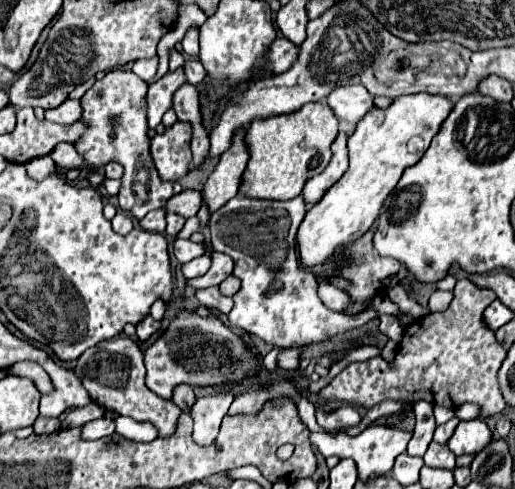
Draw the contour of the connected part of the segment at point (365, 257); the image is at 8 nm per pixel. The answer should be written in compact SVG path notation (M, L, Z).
M374 228L370 232L366 232L358 242L350 244L346 250L354 258L352 266L342 272L342 276L352 282L352 288L348 290L348 294L354 300L354 304L346 310L346 314L356 314L356 312L364 310L366 302L372 296L380 294L378 280L386 278L390 274L396 274L400 268L400 264L394 262L392 258L382 258L382 256L374 254L372 234L374 234Z

